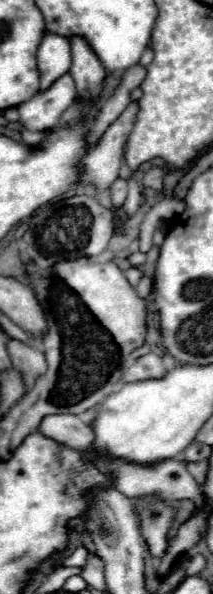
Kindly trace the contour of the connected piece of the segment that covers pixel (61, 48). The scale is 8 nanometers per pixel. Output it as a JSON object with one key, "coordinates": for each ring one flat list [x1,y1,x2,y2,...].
{"coordinates":[[47,32,37,50,41,90,49,88,71,68,71,44,67,38]]}

